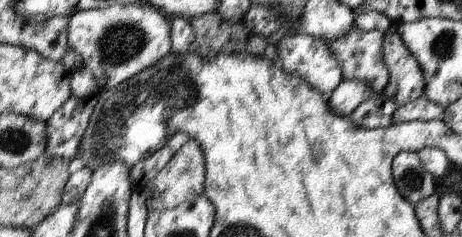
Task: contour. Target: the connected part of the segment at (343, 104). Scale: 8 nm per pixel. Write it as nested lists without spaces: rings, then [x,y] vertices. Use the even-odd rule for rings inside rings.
[[[342,81],[342,83],[328,96],[329,109],[335,115],[351,117],[353,111],[373,95],[373,89],[367,81]]]

